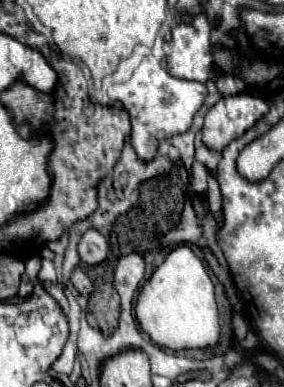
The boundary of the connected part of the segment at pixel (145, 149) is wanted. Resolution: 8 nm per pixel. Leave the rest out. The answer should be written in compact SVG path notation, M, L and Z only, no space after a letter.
M152 55L140 63L140 67L126 83L114 85L110 89L110 99L120 101L124 109L130 113L130 123L132 123L130 143L140 159L152 159L156 155L158 139L166 139L170 135L188 131L194 113L204 103L204 97L206 97L206 87L202 83L172 77Z

